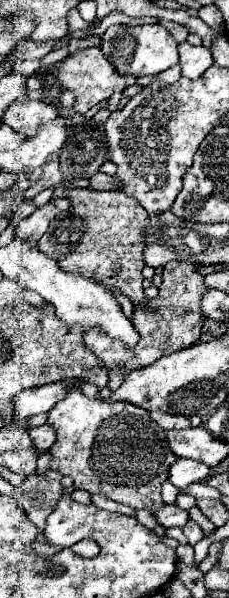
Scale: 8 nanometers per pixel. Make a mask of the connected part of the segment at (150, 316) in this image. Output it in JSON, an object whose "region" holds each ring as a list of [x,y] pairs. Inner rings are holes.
{"region":[[[170,262],[162,268],[162,286],[158,288],[158,296],[148,300],[146,306],[138,306],[132,316],[132,324],[140,334],[140,342],[132,348],[122,346],[118,340],[106,338],[100,330],[88,330],[84,334],[84,342],[88,348],[100,356],[110,372],[110,382],[108,388],[116,390],[116,386],[122,384],[122,378],[126,372],[144,368],[154,364],[158,358],[174,354],[182,350],[184,346],[190,346],[200,340],[200,328],[202,328],[202,310],[200,310],[200,300],[202,294],[206,292],[204,276],[196,274],[194,264],[184,264],[184,262]],[[116,366],[124,366],[118,368]]]}

